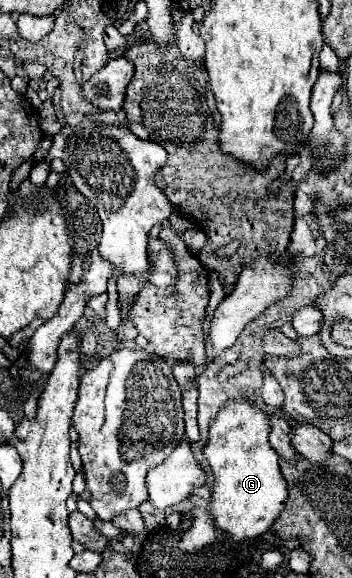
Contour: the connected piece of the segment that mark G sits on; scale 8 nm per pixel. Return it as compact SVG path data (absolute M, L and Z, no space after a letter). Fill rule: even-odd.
M229 402L217 418L211 422L209 430L209 442L203 448L203 456L207 464L211 466L211 472L215 476L211 500L209 500L209 514L213 524L223 532L223 542L239 544L245 540L255 540L263 532L271 528L271 524L277 520L277 516L283 512L287 502L287 484L285 478L279 472L279 456L269 444L269 422L263 410L257 410L251 406L251 402Z

